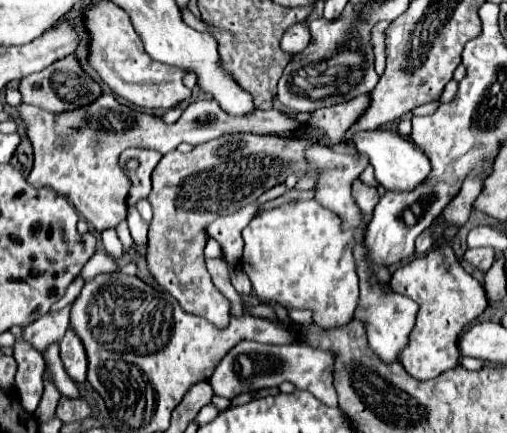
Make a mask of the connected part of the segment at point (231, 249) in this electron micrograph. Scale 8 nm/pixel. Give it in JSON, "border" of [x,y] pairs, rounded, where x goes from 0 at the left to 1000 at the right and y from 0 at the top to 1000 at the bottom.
{"border":[[[499,467],[495,476],[483,476],[479,485],[428,503],[424,513],[404,522],[404,536],[412,550],[424,550],[428,559],[436,559],[440,577],[444,577],[444,605],[471,605],[475,587],[479,587],[481,557],[475,536],[503,499],[507,499],[511,471]]]}

